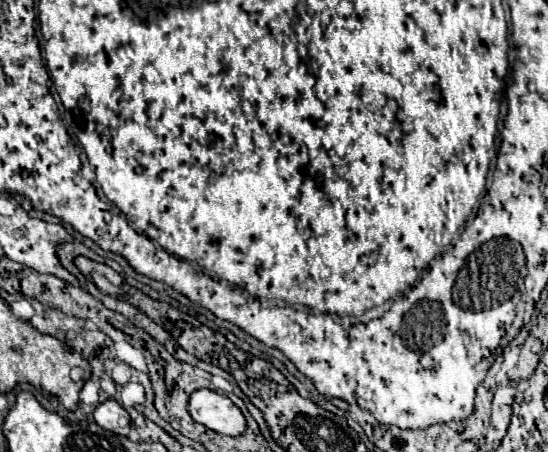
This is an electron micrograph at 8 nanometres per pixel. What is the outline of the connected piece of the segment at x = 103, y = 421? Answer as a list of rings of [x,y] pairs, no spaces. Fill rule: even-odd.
[[[105,400],[101,402],[95,412],[95,422],[109,430],[109,432],[115,432],[115,434],[121,434],[121,436],[127,436],[129,434],[129,428],[131,428],[131,418],[127,414],[127,410],[117,402],[117,400]]]

